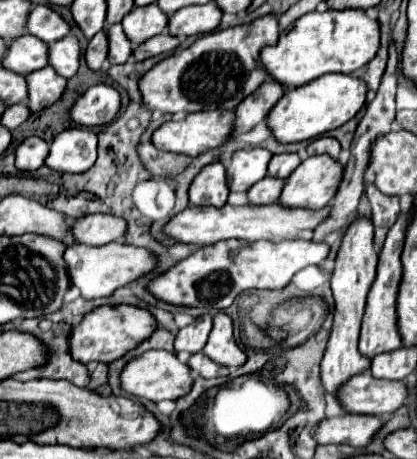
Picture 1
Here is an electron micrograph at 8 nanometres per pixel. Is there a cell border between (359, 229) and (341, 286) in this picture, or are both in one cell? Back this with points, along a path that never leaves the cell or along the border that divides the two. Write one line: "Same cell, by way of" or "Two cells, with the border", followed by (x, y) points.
Same cell, by way of (344, 282)

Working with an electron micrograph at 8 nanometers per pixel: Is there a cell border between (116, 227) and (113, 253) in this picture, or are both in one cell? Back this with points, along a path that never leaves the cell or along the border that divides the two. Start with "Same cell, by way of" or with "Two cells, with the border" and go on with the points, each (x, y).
Two cells, with the border (73, 243), (87, 244), (90, 246), (98, 247), (108, 245), (110, 242), (124, 240)

